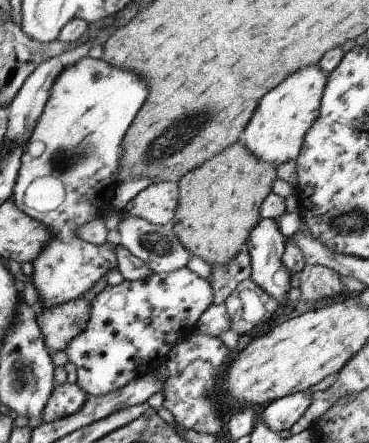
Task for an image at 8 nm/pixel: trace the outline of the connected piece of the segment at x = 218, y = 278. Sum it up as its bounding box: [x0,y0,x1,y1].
[207,249,251,305]

